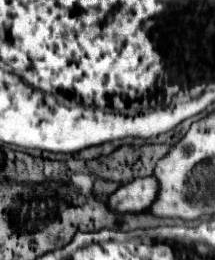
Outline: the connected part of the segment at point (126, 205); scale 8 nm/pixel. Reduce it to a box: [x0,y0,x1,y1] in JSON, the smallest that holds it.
[108,175,160,213]

